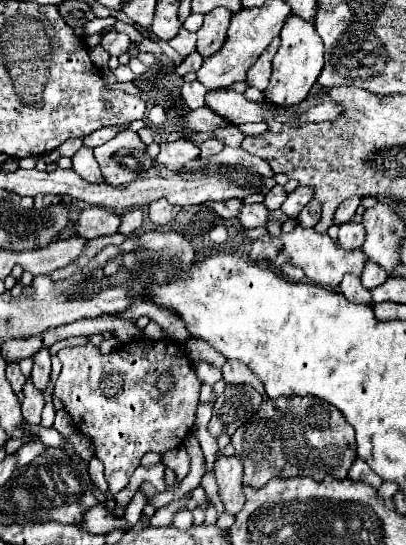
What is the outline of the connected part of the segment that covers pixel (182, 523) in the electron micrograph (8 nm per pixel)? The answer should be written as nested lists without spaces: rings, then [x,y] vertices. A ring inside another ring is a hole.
[[[179,509],[173,517],[173,525],[177,529],[189,529],[191,523],[193,523],[193,517],[191,517],[191,511],[187,511],[187,509]]]

